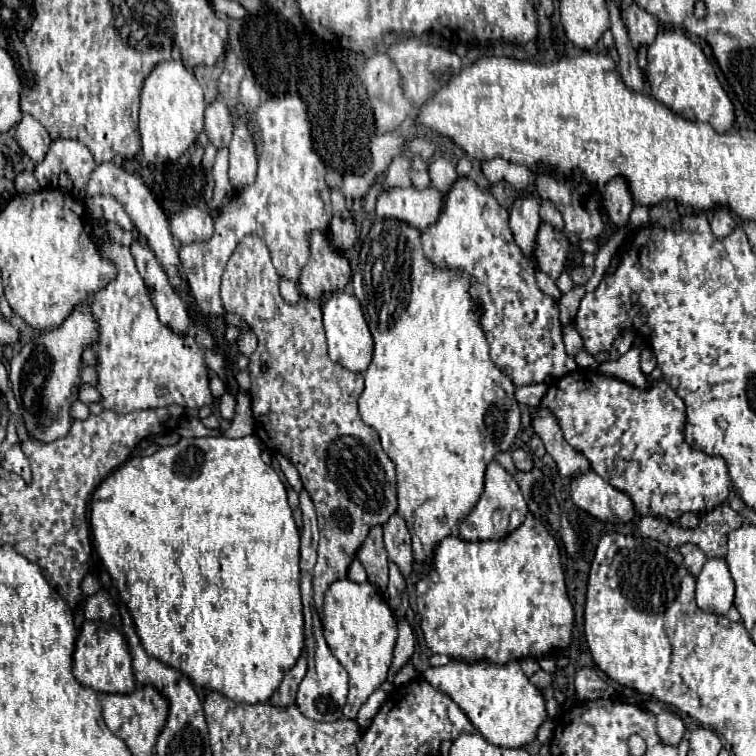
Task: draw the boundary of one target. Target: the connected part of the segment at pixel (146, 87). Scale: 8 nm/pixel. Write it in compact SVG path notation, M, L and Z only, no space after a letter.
M169 60L153 68L153 72L143 82L141 92L141 110L139 110L139 132L141 132L141 150L145 160L154 166L169 166L169 160L185 154L197 140L197 134L203 130L203 110L205 98L203 88L181 62Z

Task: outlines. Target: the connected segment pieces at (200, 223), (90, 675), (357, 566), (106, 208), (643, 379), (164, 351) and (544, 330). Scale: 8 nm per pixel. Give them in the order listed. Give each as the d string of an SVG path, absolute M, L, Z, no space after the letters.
M191 206L171 218L171 232L181 240L181 244L205 242L213 236L213 218L209 212Z
M83 622L83 628L75 640L73 654L73 676L83 686L93 688L95 692L109 694L129 694L135 690L135 676L131 668L131 652L127 638L107 622Z
M355 558L353 562L351 562L347 578L349 578L349 580L353 580L353 582L365 582L365 580L367 580L367 574L365 574L365 568L361 566L361 562L359 562L357 558Z
M91 196L85 200L85 206L87 206L87 212L93 216L93 218L99 218L99 220L107 220L107 222L115 222L119 224L123 230L131 230L133 224L125 212L125 208L111 196Z
M631 348L617 362L601 362L597 372L621 378L623 382L633 382L633 386L647 386L647 376L639 368L639 348Z
M115 242L101 244L101 252L111 258L119 270L113 282L95 292L91 304L93 316L101 326L99 342L93 346L99 356L97 390L103 396L101 406L105 410L127 414L133 410L169 404L179 404L193 410L213 404L203 350L197 346L193 334L177 334L159 322L127 246Z
M465 176L463 180L459 178L447 192L437 222L433 222L421 232L421 246L425 258L429 258L429 262L433 262L435 266L461 270L469 274L471 278L469 294L483 310L481 328L491 348L491 360L503 374L511 378L515 386L537 384L543 382L547 376L561 378L577 368L575 358L569 356L563 348L559 306L551 296L543 294L537 288L535 266L533 262L529 262L529 258L525 258L525 254L513 240L513 232L509 228L509 212L497 204L497 200L491 196L489 190L481 190L481 186L477 186L477 182L473 182L471 178Z

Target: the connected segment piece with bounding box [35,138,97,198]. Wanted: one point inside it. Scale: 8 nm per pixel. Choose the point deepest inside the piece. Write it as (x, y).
(65, 155)

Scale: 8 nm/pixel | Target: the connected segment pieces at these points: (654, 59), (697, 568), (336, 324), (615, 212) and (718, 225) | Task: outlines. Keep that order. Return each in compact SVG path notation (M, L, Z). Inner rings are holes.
M665 30L657 34L657 40L649 46L647 54L647 84L651 96L671 108L675 114L685 116L687 120L695 122L709 122L719 134L725 134L735 122L735 108L731 98L723 90L721 82L717 80L715 68L711 60L705 56L703 48L695 44L685 32L681 30Z
M693 544L681 546L679 552L681 552L681 556L683 556L683 566L685 566L693 576L697 576L697 574L701 572L703 564L707 562L707 556L705 556L697 546L693 546Z
M337 292L323 304L323 326L329 344L329 358L353 372L365 372L373 356L373 338L359 300L353 294Z
M613 178L609 180L603 190L603 204L609 212L609 218L611 218L611 224L615 228L623 226L635 206L633 202L633 196L629 194L629 184L625 182L625 178Z
M717 206L717 208L713 210L713 214L711 214L709 224L711 224L711 230L713 230L713 234L715 234L717 238L725 238L727 234L733 232L737 220L735 220L735 216L727 210L727 206Z

